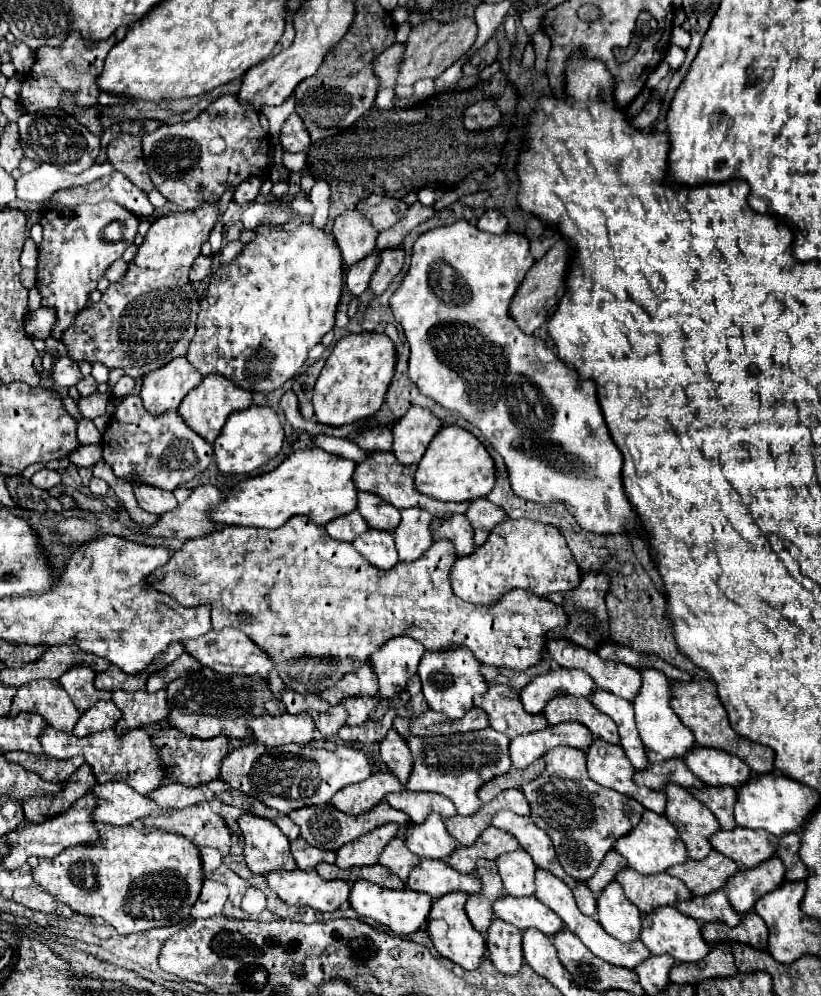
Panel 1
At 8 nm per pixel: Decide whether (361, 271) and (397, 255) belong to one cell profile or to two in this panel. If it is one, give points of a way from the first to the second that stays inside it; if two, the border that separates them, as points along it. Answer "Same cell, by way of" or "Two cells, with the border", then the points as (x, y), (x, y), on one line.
Two cells, with the border (369, 288), (370, 280), (372, 279), (372, 276), (376, 273), (376, 270), (378, 269), (378, 266), (381, 262), (381, 251)

